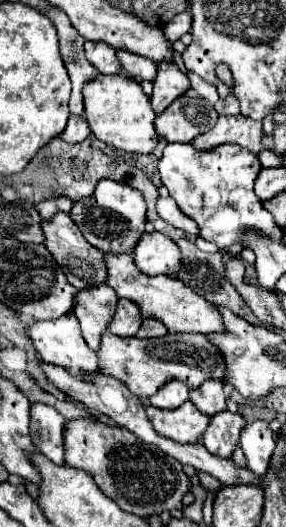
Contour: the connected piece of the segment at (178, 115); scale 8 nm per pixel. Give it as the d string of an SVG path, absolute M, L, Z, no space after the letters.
M192 87L176 97L164 113L156 117L156 133L168 143L190 143L192 137L206 133L216 125L218 113L214 107L208 107L208 101L202 99Z

